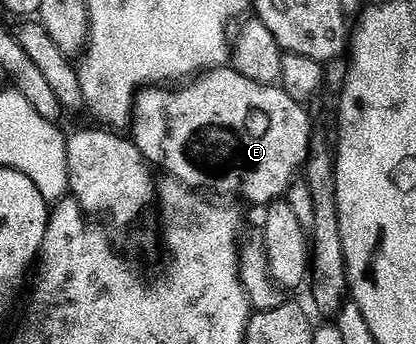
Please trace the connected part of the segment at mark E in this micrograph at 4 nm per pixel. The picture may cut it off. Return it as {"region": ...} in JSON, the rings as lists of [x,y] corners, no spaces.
{"region":[[[220,67],[208,69],[178,87],[144,87],[140,89],[135,95],[135,109],[131,113],[129,136],[147,162],[155,167],[160,165],[167,172],[164,174],[170,175],[174,180],[189,186],[190,189],[206,191],[208,194],[218,195],[220,198],[240,197],[241,200],[248,201],[251,205],[267,207],[272,202],[278,202],[288,192],[307,164],[313,133],[311,133],[311,117],[303,109],[306,108],[291,98],[282,87],[253,83],[253,79],[245,79],[245,75],[238,73],[234,67]]]}

